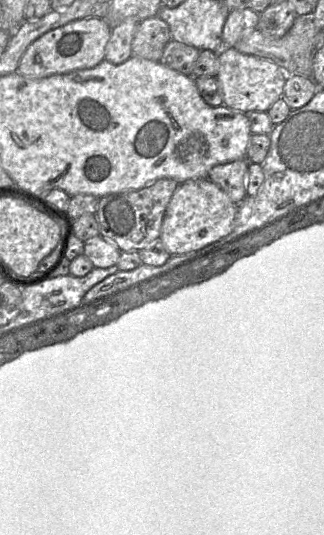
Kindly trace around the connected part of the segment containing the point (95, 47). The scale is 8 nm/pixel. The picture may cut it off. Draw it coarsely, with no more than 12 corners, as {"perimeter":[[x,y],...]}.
{"perimeter":[[74,20],[28,46],[17,72],[44,78],[93,68],[111,29]]}

